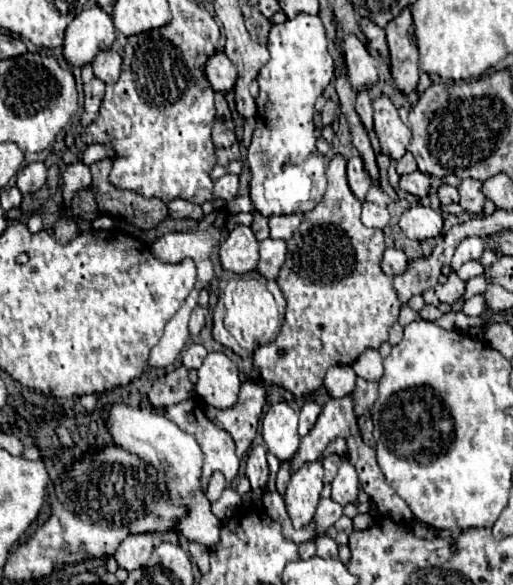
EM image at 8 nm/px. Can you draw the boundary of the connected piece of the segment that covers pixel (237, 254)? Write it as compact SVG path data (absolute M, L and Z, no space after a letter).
M243 224L233 228L229 238L221 244L219 256L225 270L237 272L237 274L247 274L255 270L259 260L259 242L253 230Z

